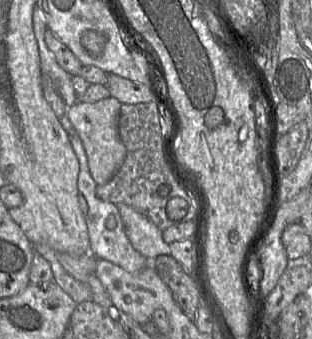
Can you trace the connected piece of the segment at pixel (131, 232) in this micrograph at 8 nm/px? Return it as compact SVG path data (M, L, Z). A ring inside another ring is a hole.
M115 205L122 218L125 233L137 252L149 260L154 260L159 255L171 255L169 244L163 240L163 231L151 220L129 205Z

